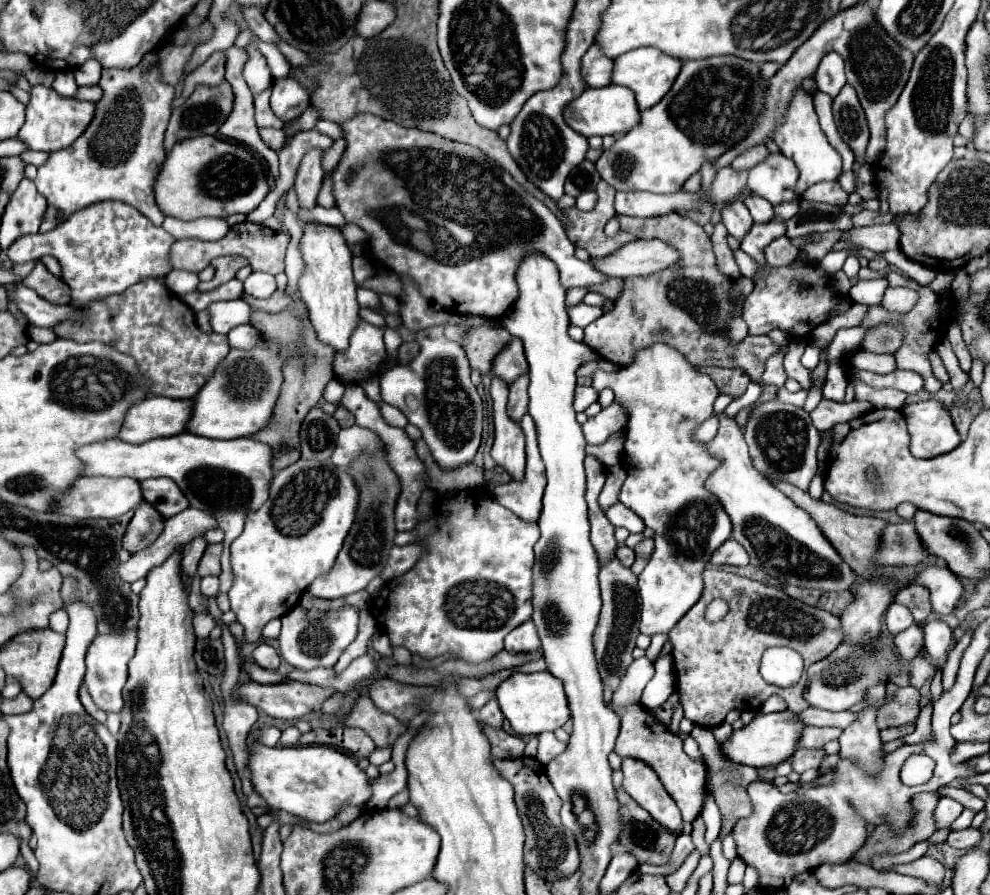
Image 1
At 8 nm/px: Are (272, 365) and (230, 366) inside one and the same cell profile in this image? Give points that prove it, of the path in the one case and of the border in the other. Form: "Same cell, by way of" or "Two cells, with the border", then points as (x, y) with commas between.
Same cell, by way of (250, 370)

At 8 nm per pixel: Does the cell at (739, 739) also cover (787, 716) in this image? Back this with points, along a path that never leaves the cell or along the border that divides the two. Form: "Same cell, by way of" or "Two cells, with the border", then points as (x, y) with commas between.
Same cell, by way of (768, 721)

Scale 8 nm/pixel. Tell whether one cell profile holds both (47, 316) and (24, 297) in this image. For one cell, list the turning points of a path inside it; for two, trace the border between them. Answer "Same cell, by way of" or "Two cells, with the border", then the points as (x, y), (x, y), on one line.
Same cell, by way of (51, 311)

